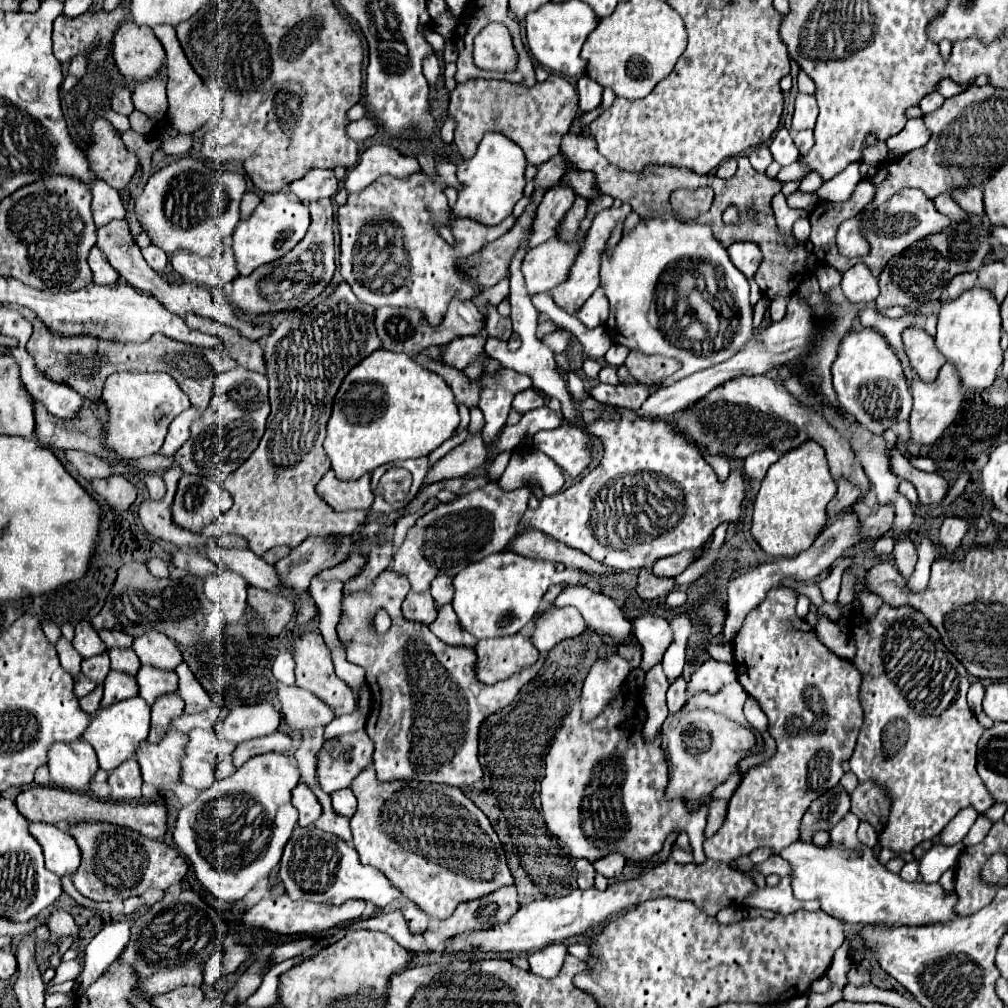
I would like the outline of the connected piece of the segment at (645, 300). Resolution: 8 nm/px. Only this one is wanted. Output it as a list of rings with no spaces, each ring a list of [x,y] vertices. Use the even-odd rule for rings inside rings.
[[[659,216],[651,220],[639,220],[639,224],[621,238],[611,256],[607,250],[601,258],[601,284],[605,286],[605,294],[611,304],[609,318],[605,322],[605,330],[609,332],[615,344],[623,344],[629,350],[639,350],[643,354],[661,354],[673,356],[683,364],[685,376],[709,368],[713,364],[721,364],[733,354],[737,354],[745,344],[759,336],[759,330],[753,328],[753,306],[749,302],[749,282],[747,278],[733,266],[727,250],[713,238],[713,232],[707,224],[691,224],[683,222],[677,216]],[[684,258],[697,258],[699,262],[715,262],[725,270],[725,284],[737,302],[737,318],[741,318],[741,326],[737,326],[737,334],[733,334],[733,342],[725,346],[725,350],[717,350],[717,354],[697,358],[697,354],[689,354],[689,350],[679,350],[673,342],[669,342],[657,328],[649,324],[649,310],[655,300],[655,286],[659,277],[668,265],[679,262]]]

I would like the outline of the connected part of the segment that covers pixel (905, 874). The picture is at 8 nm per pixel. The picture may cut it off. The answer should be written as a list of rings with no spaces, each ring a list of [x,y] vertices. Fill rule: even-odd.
[[[907,862],[899,874],[901,874],[903,880],[915,882],[915,880],[919,880],[919,876],[921,876],[921,874],[919,874],[919,864],[917,864],[917,862]]]

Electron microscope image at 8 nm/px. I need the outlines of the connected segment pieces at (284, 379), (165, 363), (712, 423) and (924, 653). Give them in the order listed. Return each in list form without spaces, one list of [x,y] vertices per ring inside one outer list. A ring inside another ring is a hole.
[[[341,282],[337,290],[325,302],[315,304],[315,308],[309,314],[283,320],[269,334],[269,338],[263,342],[267,378],[269,378],[269,400],[271,400],[267,430],[257,450],[249,456],[249,460],[245,460],[223,482],[225,490],[233,496],[233,506],[225,516],[217,518],[203,530],[205,536],[209,538],[219,538],[225,534],[243,536],[249,540],[251,550],[257,556],[261,556],[267,550],[281,544],[295,548],[309,536],[327,536],[331,532],[355,534],[361,530],[361,526],[365,526],[365,520],[367,520],[365,510],[335,512],[315,492],[315,486],[323,478],[323,474],[331,468],[331,462],[327,454],[323,452],[321,444],[325,438],[325,424],[331,416],[331,404],[333,404],[335,392],[341,380],[345,378],[345,374],[377,348],[381,348],[381,340],[377,338],[377,332],[373,326],[373,306],[357,300],[357,296],[353,294],[347,282]]]
[[[7,304],[7,308],[17,310],[21,316],[31,320],[33,324],[33,334],[27,342],[27,352],[35,358],[37,368],[43,370],[49,378],[59,380],[75,388],[81,396],[89,400],[101,398],[103,382],[109,374],[115,372],[167,372],[171,374],[179,386],[185,390],[189,396],[191,404],[205,410],[209,404],[209,398],[213,396],[213,382],[217,380],[217,374],[223,374],[225,370],[231,370],[237,362],[229,356],[223,356],[219,350],[209,350],[203,346],[189,346],[181,344],[177,340],[165,338],[161,334],[155,334],[151,340],[143,344],[115,344],[115,342],[105,342],[89,336],[75,336],[75,338],[59,338],[51,334],[45,324],[29,310],[17,304]]]
[[[767,376],[733,378],[731,382],[713,388],[705,398],[677,412],[671,420],[671,426],[679,434],[689,436],[689,440],[693,440],[699,448],[705,448],[709,454],[725,454],[731,458],[741,442],[741,460],[765,448],[779,450],[783,454],[811,438],[823,446],[833,478],[845,478],[853,482],[853,486],[863,490],[863,494],[871,490],[863,468],[853,458],[845,434],[833,430],[833,426],[829,426],[819,412],[797,402],[781,384]]]
[[[885,604],[869,620],[863,616],[853,618],[849,630],[857,642],[857,656],[853,658],[853,664],[863,674],[861,706],[865,712],[865,722],[849,766],[859,782],[877,782],[885,788],[885,794],[891,800],[887,824],[879,832],[879,844],[895,854],[913,852],[919,842],[937,838],[959,810],[973,806],[979,814],[983,814],[995,802],[975,770],[977,740],[981,738],[983,730],[965,702],[971,686],[969,674],[963,664],[943,646],[929,620],[909,606],[891,608]]]

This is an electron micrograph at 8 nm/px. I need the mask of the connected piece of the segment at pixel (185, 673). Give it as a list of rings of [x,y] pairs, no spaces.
[[[181,662],[175,668],[179,676],[179,696],[185,700],[185,712],[195,714],[201,710],[207,710],[213,704],[213,698],[207,694],[207,690],[201,686],[201,682],[193,676],[189,666]]]

